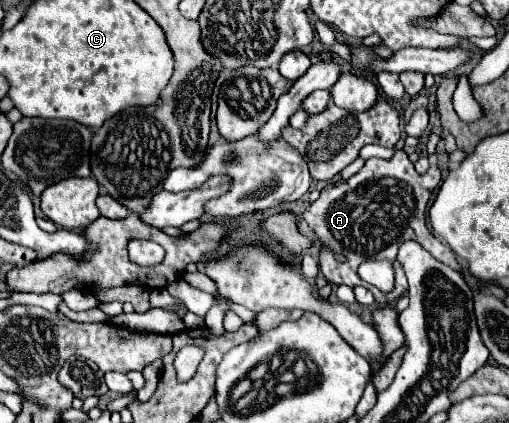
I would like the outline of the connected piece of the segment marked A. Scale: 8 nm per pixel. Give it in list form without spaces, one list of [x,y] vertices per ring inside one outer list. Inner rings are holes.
[[[400,150],[392,160],[380,160],[380,158],[370,158],[366,160],[364,168],[350,176],[348,180],[342,182],[332,182],[328,184],[320,198],[308,206],[304,212],[304,220],[312,228],[312,234],[316,242],[322,246],[320,252],[320,270],[324,278],[330,284],[346,284],[350,288],[354,286],[364,286],[370,290],[380,306],[386,306],[390,302],[396,302],[406,290],[408,290],[408,280],[404,274],[404,268],[400,262],[396,262],[396,254],[402,242],[414,240],[420,242],[424,250],[428,250],[438,262],[462,272],[456,256],[452,250],[442,244],[426,226],[426,210],[430,204],[432,194],[436,192],[440,184],[440,168],[432,162],[428,172],[422,176],[414,170],[414,164],[408,160],[406,152]],[[332,250],[346,254],[346,262],[338,262],[332,256]],[[364,260],[390,260],[394,262],[396,270],[396,286],[390,294],[380,292],[378,288],[370,286],[358,276],[358,266]]]

